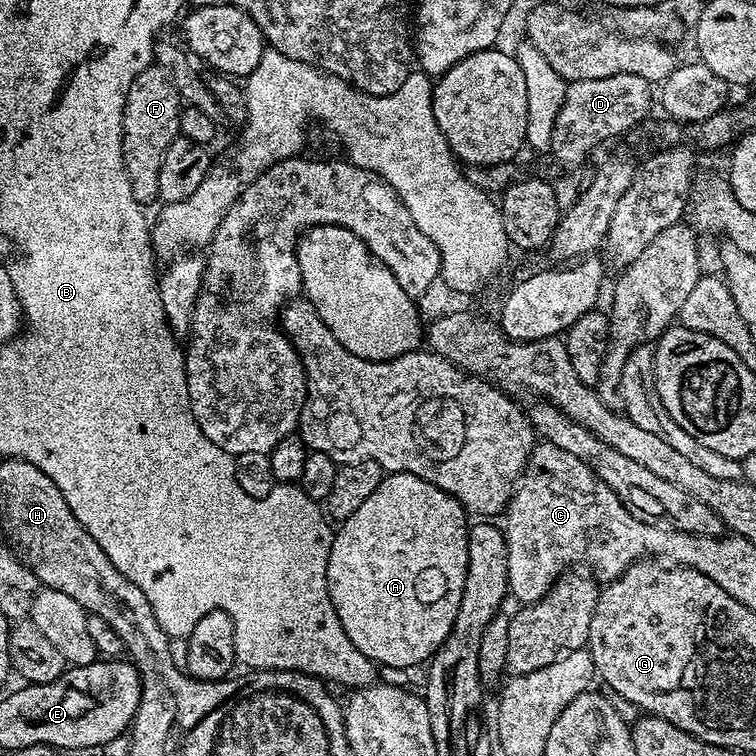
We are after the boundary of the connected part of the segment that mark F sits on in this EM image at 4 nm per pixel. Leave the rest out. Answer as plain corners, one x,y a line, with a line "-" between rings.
152,63
130,86
126,94
124,121
122,122
122,158
124,169
130,182
130,190
141,206
157,203
158,170
162,170
162,158
176,137
180,135
180,113
182,101
174,82
162,70
162,66

